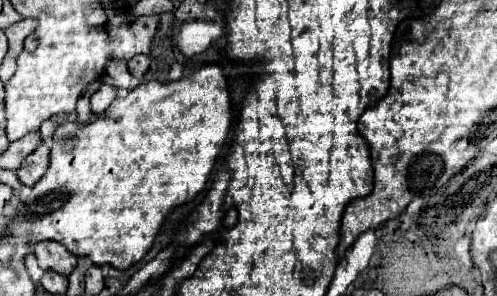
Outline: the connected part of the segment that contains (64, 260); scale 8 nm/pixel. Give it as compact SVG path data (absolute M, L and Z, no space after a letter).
M39 242L35 246L37 264L41 270L53 270L57 274L69 276L77 268L77 258L57 242Z

